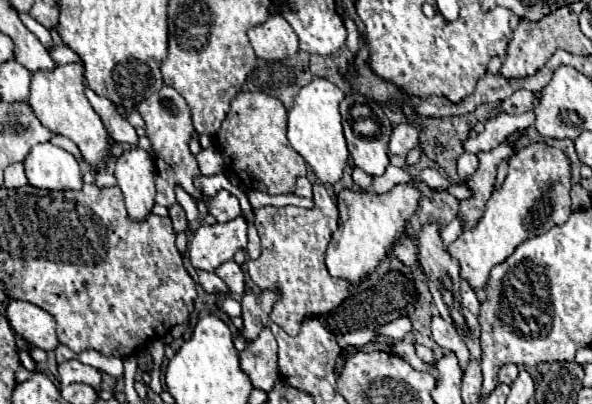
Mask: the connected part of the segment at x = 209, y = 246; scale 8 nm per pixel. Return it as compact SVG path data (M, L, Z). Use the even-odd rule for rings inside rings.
M244 216L226 224L200 226L188 244L190 262L198 270L216 270L226 260L232 260L236 250L246 248L248 222Z

